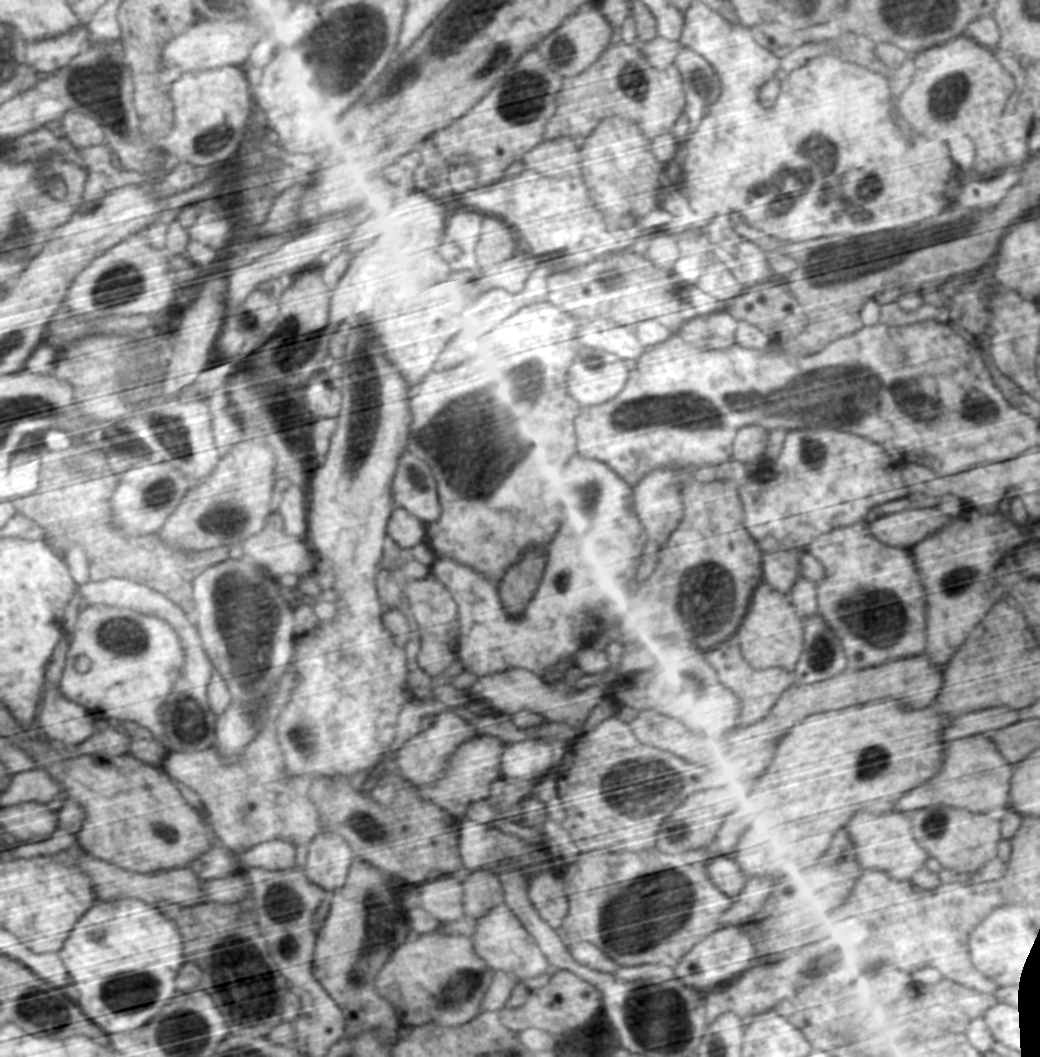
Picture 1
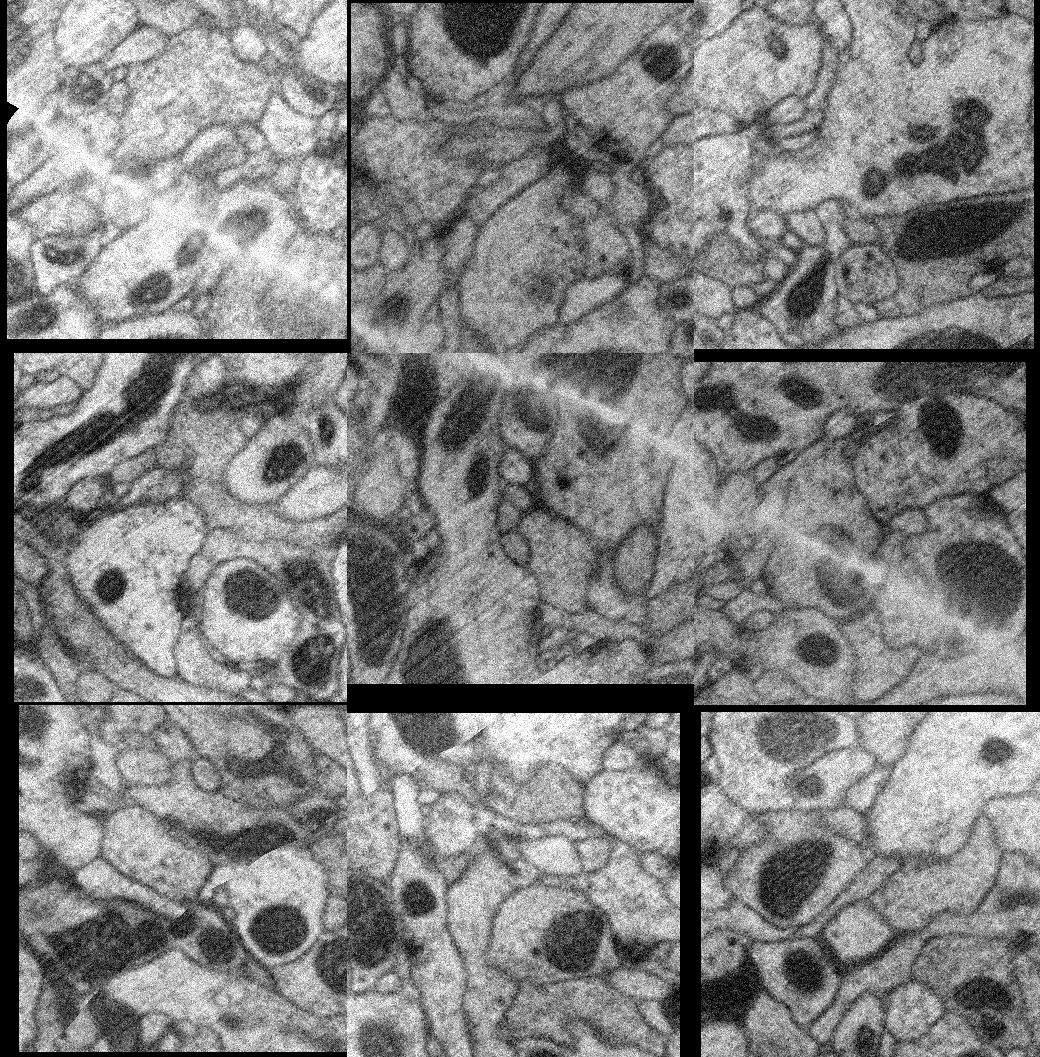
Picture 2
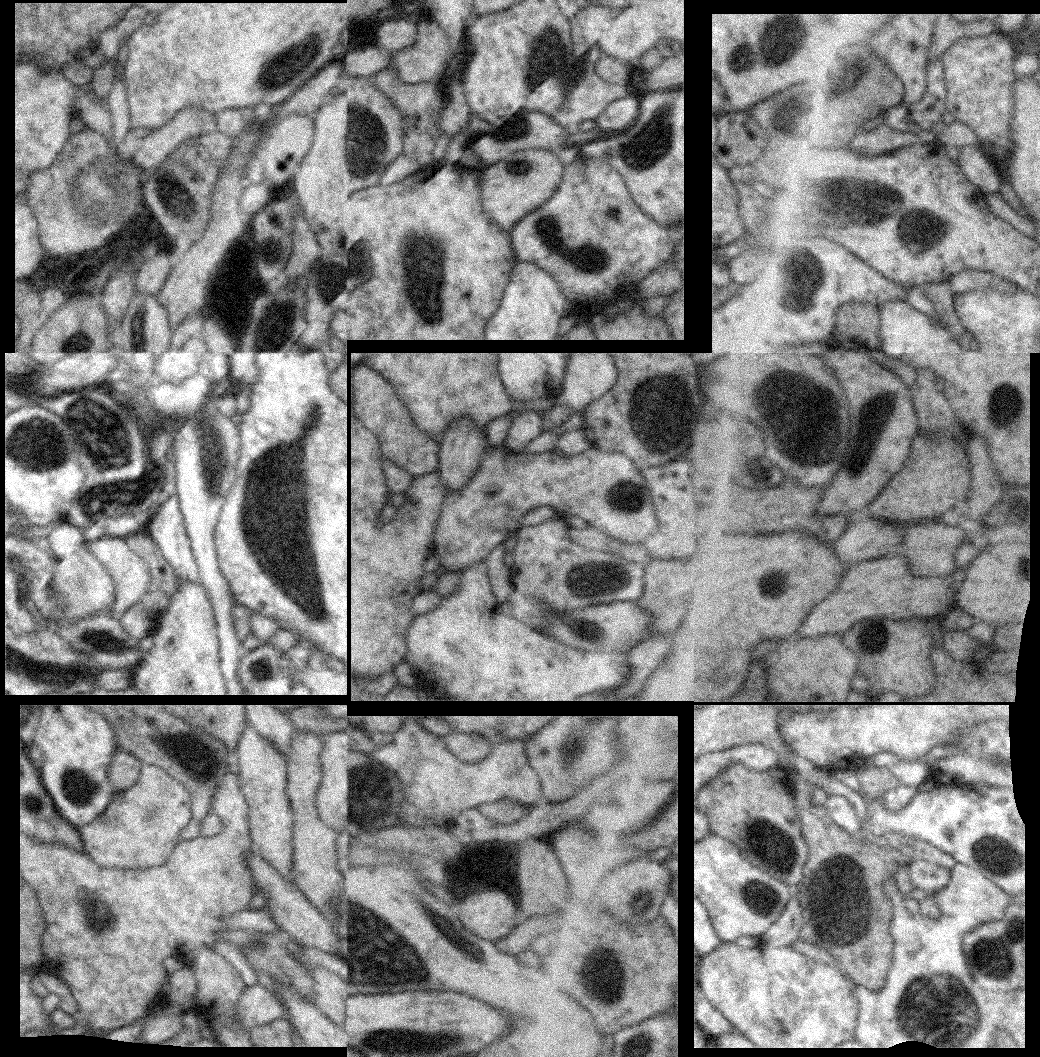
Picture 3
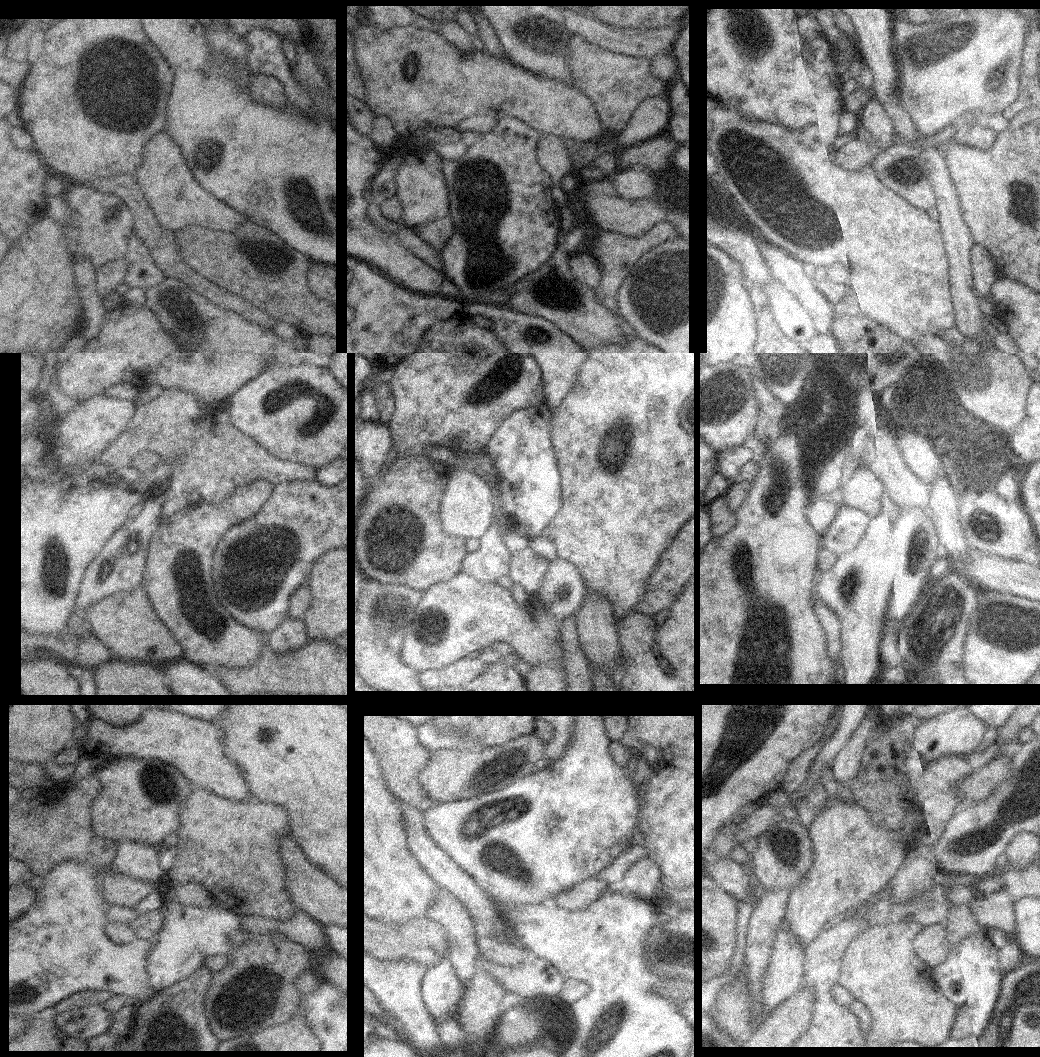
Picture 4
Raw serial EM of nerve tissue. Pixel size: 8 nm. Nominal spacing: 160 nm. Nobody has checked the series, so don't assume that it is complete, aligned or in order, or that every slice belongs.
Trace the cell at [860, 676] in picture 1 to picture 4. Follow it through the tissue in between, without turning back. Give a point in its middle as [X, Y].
[321, 668]

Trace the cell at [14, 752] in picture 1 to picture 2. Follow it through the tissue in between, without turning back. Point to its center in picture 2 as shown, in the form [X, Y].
[131, 711]

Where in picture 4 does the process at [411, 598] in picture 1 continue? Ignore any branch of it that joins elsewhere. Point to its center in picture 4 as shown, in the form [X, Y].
[677, 563]

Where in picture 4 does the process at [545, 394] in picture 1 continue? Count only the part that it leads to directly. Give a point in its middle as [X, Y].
[630, 477]

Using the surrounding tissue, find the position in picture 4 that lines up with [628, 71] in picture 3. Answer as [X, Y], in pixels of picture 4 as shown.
[413, 228]

